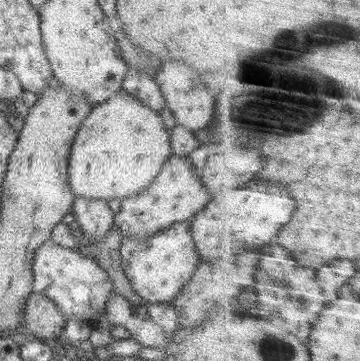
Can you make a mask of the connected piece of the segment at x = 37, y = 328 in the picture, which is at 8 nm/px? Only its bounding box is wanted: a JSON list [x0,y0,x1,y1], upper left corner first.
[22,292,66,342]

